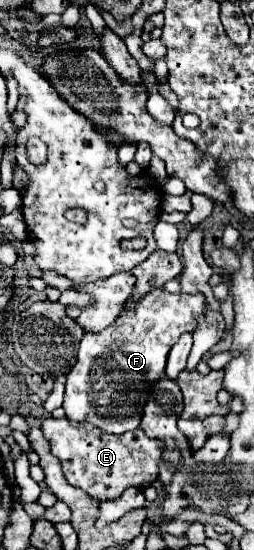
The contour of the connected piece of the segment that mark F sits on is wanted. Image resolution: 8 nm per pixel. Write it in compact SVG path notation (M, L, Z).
M155 289L143 299L137 299L133 307L127 307L107 329L85 333L77 363L65 381L63 409L67 419L91 423L111 435L135 431L141 423L143 405L147 403L153 383L163 377L169 349L183 333L193 333L197 329L197 317L203 313L203 297Z

